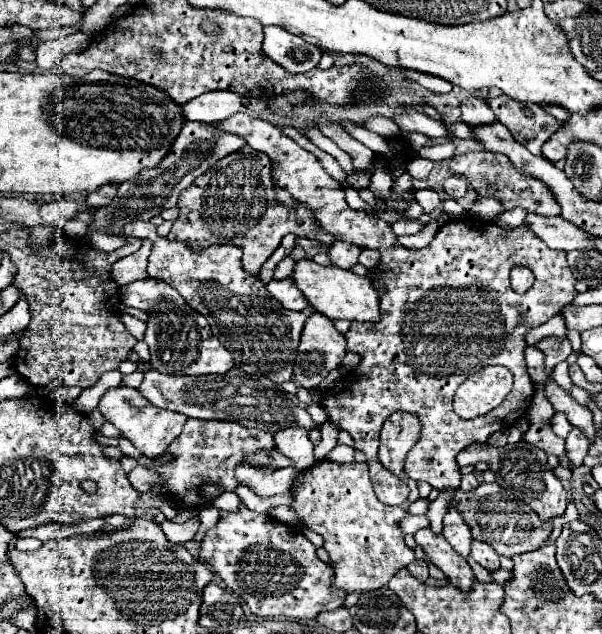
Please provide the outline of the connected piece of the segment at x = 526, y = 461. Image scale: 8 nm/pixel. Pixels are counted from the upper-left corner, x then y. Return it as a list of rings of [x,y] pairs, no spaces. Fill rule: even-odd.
[[[520,440],[514,448],[510,448],[510,446],[502,448],[502,452],[498,456],[494,456],[492,446],[474,444],[474,446],[468,446],[464,452],[460,452],[456,456],[456,461],[460,466],[486,462],[490,466],[490,470],[496,474],[496,482],[502,488],[510,490],[518,500],[526,502],[544,520],[552,520],[554,516],[560,516],[566,510],[566,504],[568,504],[566,490],[564,490],[562,482],[556,478],[556,474],[552,472],[552,468],[548,466],[548,454],[544,450],[540,450],[540,448],[524,442],[524,440]]]

